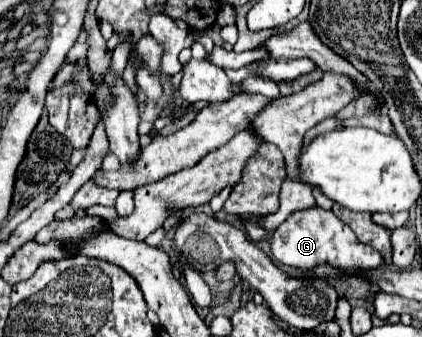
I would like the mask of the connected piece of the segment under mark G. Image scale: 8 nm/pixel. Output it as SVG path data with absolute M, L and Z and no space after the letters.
M319 205L291 213L269 237L273 257L279 265L295 267L301 271L313 271L319 265L337 269L379 269L383 267L383 255L373 247L359 243L355 233L333 211L325 211Z

